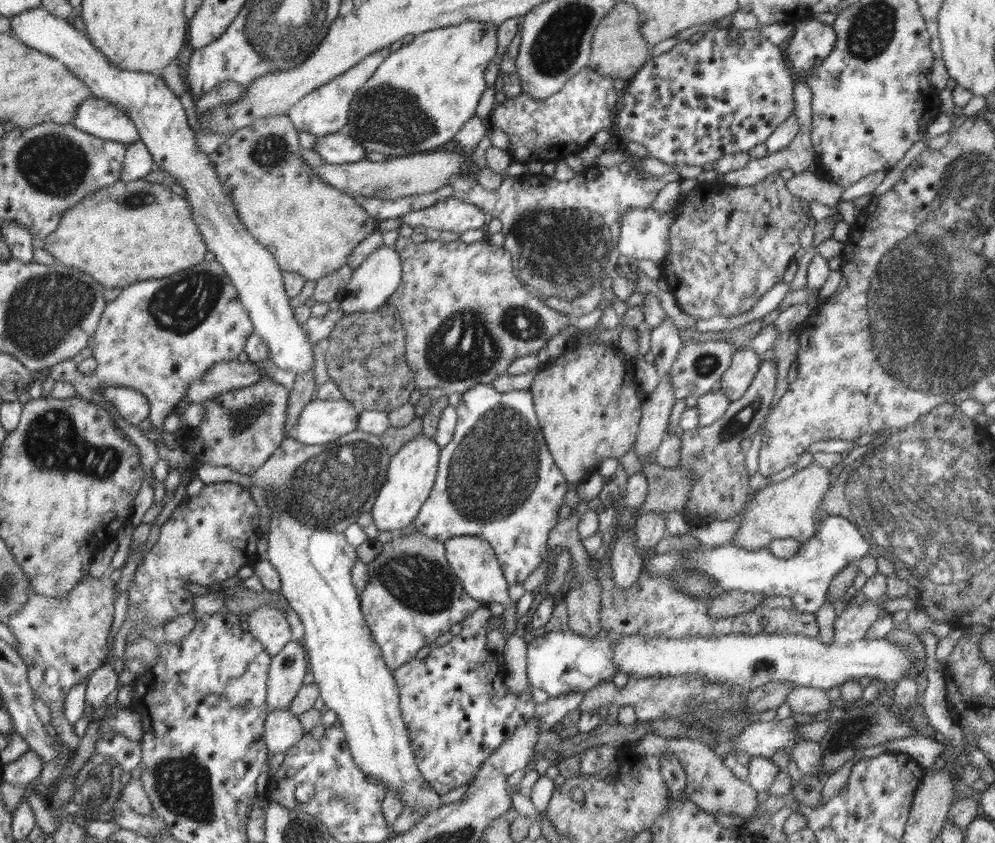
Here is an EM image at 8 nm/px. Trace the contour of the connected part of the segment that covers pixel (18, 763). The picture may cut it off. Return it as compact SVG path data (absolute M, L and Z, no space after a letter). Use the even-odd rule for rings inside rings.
M28 750L4 766L2 781L30 788L38 781L43 765L43 760L34 751Z

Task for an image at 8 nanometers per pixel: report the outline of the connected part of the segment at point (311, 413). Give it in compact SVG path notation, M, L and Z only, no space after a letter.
M346 399L310 401L296 423L296 439L312 446L334 442L357 428L360 410Z

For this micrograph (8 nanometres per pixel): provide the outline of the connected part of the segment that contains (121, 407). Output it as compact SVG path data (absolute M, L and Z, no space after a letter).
M109 386L102 392L99 390L97 392L108 400L113 410L132 426L138 427L142 420L149 417L150 405L146 395L134 390L132 386Z

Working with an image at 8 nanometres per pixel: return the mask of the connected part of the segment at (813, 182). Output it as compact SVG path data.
M809 170L794 175L786 183L788 190L803 202L816 201L829 207L836 207L845 191L836 182L820 179Z

